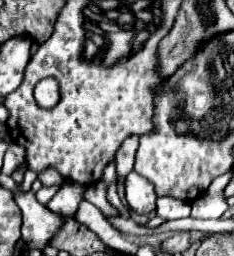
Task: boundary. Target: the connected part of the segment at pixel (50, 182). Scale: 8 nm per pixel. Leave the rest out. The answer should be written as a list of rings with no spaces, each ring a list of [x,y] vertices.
[[[43,170],[41,174],[39,174],[39,178],[41,178],[41,182],[43,182],[43,186],[61,186],[65,180],[61,178],[61,174],[57,174],[55,170]]]

